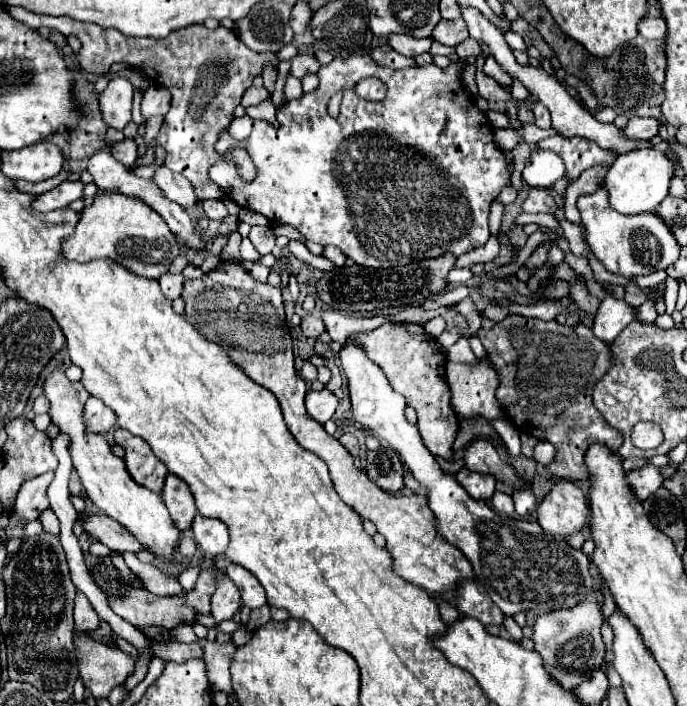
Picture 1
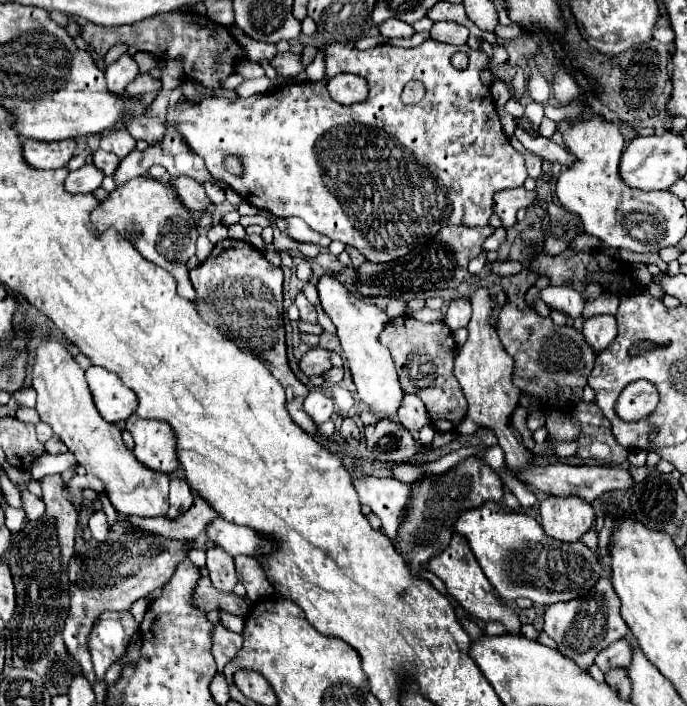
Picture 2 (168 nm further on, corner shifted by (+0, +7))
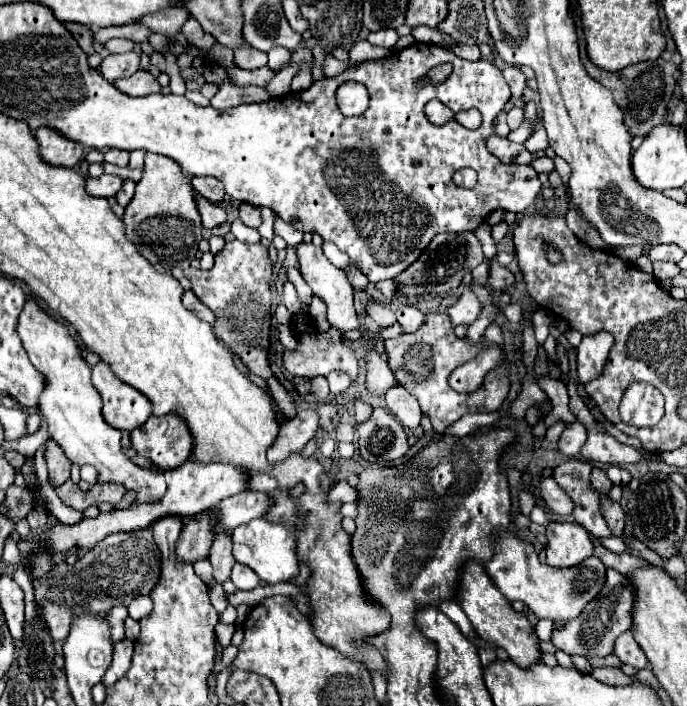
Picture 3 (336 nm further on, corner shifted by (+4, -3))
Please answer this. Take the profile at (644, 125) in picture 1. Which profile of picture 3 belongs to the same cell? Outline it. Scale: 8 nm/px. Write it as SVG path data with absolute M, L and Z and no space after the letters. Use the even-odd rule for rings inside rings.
M493 134L487 140L487 148L505 164L531 164L533 162L533 154L523 144L515 144L509 138L501 138Z

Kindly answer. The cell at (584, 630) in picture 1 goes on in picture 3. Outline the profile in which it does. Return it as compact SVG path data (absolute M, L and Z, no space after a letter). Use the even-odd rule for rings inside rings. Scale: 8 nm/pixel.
M607 570L605 586L581 612L581 616L565 622L561 628L555 628L551 634L551 644L557 650L567 652L569 656L585 656L585 658L605 658L613 654L615 640L631 628L631 608L633 608L633 594L625 584L625 576L613 570Z

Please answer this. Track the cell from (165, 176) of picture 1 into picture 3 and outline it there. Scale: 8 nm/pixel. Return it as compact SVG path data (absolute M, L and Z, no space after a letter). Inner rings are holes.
M195 194L195 198L197 198L197 208L199 208L199 212L201 212L201 220L203 220L203 226L205 226L205 228L215 228L215 226L219 226L219 224L225 222L227 212L225 212L223 206L211 204L209 200L205 200L205 198L199 196L199 194Z

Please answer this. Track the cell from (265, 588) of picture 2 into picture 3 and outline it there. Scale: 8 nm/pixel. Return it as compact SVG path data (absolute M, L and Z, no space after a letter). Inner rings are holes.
M235 564L233 566L233 572L231 572L231 582L239 588L239 590L253 590L259 586L259 580L257 580L257 574L243 566L243 564Z

